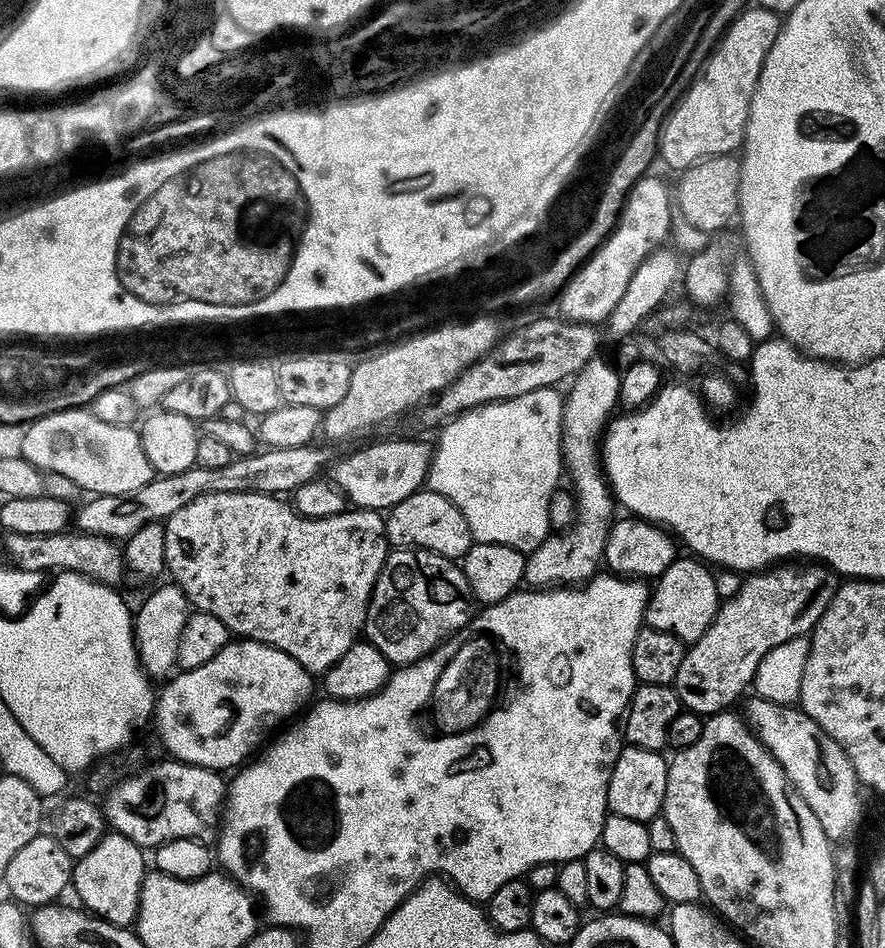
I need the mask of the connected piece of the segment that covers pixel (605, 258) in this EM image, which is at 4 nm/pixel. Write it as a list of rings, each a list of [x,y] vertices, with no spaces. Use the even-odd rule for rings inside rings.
[[[652,175],[641,176],[632,185],[618,216],[618,223],[608,238],[576,269],[575,275],[559,293],[558,312],[563,319],[594,325],[607,321],[614,306],[618,306],[618,301],[622,299],[622,294],[626,294],[626,288],[630,286],[640,263],[669,239],[674,227],[674,196],[670,188]]]

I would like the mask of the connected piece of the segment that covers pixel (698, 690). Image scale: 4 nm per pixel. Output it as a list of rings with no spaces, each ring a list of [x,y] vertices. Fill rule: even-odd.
[[[781,562],[763,572],[753,572],[745,580],[748,581],[729,600],[727,597],[721,603],[706,634],[687,645],[682,666],[678,666],[674,687],[681,705],[689,712],[715,714],[731,709],[744,687],[755,681],[758,662],[762,662],[774,646],[782,646],[782,642],[790,642],[790,638],[808,636],[826,606],[830,606],[838,587],[836,573],[819,562]]]

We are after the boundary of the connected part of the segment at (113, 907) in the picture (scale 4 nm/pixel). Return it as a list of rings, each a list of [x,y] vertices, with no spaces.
[[[105,831],[98,846],[94,846],[90,854],[79,857],[73,863],[71,891],[76,891],[77,898],[81,900],[79,903],[91,915],[119,928],[135,925],[140,891],[146,875],[144,856],[145,849],[130,842],[130,838],[126,838],[121,832]]]

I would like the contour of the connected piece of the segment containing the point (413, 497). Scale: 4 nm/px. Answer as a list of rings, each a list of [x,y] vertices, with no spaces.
[[[431,490],[410,494],[410,498],[402,498],[402,502],[387,509],[384,529],[393,549],[421,548],[457,562],[463,561],[474,543],[470,526],[466,526],[466,518],[462,518],[462,510],[458,510],[450,498]]]

